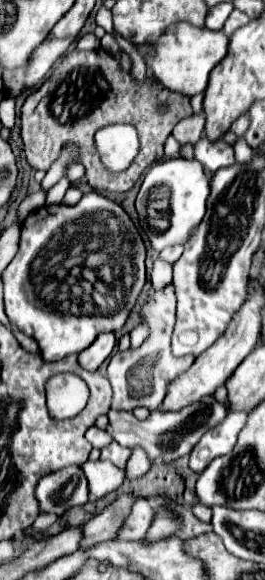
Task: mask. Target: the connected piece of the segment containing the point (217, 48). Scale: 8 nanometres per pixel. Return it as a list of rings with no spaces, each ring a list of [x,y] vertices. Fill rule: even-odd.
[[[186,22],[170,26],[156,40],[156,56],[148,60],[148,70],[168,88],[180,94],[194,96],[206,90],[210,70],[226,56],[228,52],[228,36],[224,32],[212,32],[208,28],[194,28]]]

